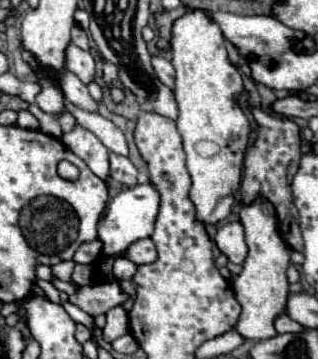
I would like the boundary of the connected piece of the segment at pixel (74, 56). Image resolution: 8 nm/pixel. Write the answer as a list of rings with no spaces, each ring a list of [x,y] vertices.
[[[70,44],[66,50],[66,68],[70,72],[74,72],[84,84],[90,84],[94,80],[94,58],[92,58],[92,54],[80,50],[74,44]]]

